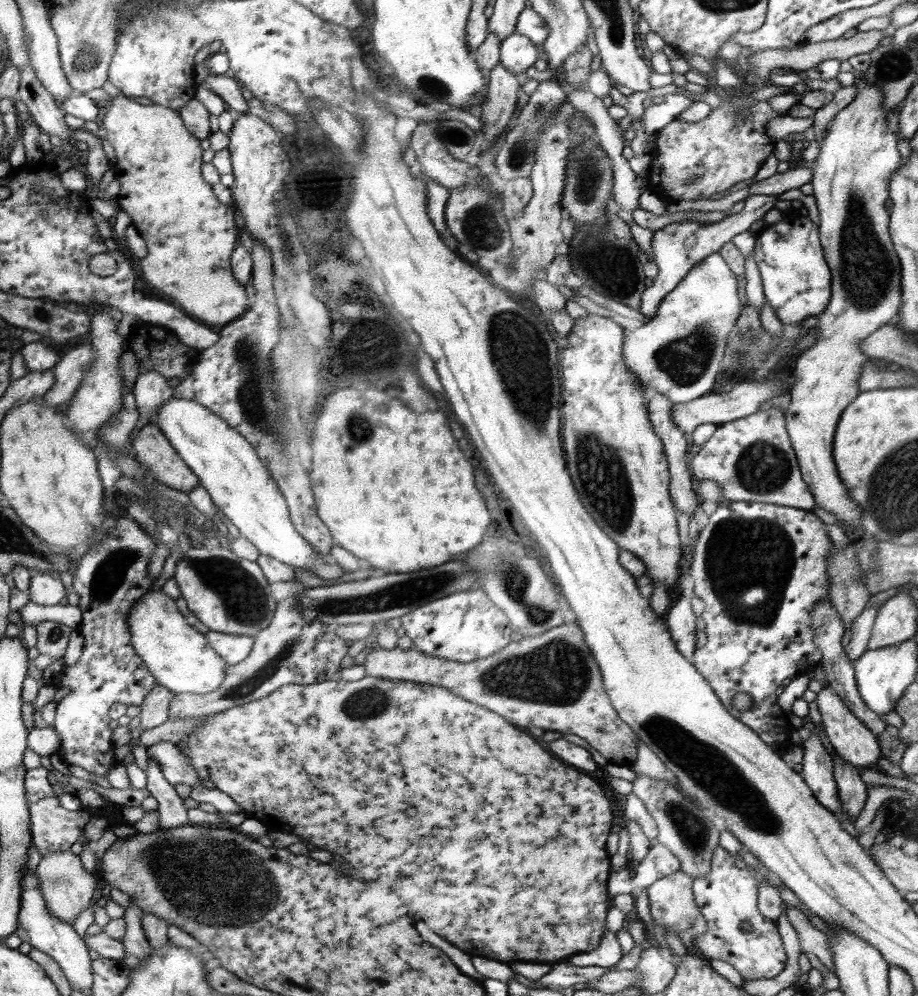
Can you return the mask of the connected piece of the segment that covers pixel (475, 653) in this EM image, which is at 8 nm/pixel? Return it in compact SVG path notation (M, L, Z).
M480 588L468 592L453 592L439 597L401 617L402 628L414 642L413 648L456 662L472 662L488 658L510 644L513 628L510 621Z

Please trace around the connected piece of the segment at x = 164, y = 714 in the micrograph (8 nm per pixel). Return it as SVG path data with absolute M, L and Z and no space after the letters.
M155 684L153 690L145 696L144 702L140 705L141 712L138 718L143 730L150 730L168 720L169 706L175 695L165 686Z

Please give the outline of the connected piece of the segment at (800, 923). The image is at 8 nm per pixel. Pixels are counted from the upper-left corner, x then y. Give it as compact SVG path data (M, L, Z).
M789 905L787 911L784 911L788 920L794 926L798 942L800 942L800 950L802 953L812 953L820 959L820 962L828 968L830 972L835 972L835 964L832 959L832 950L830 950L830 944L828 940L824 938L824 933L820 932L812 923L808 916L796 909L792 905Z

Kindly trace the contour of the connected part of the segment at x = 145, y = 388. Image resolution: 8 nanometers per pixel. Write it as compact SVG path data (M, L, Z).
M142 371L136 379L133 396L139 410L148 418L157 416L159 406L173 397L174 382L165 379L160 372Z

